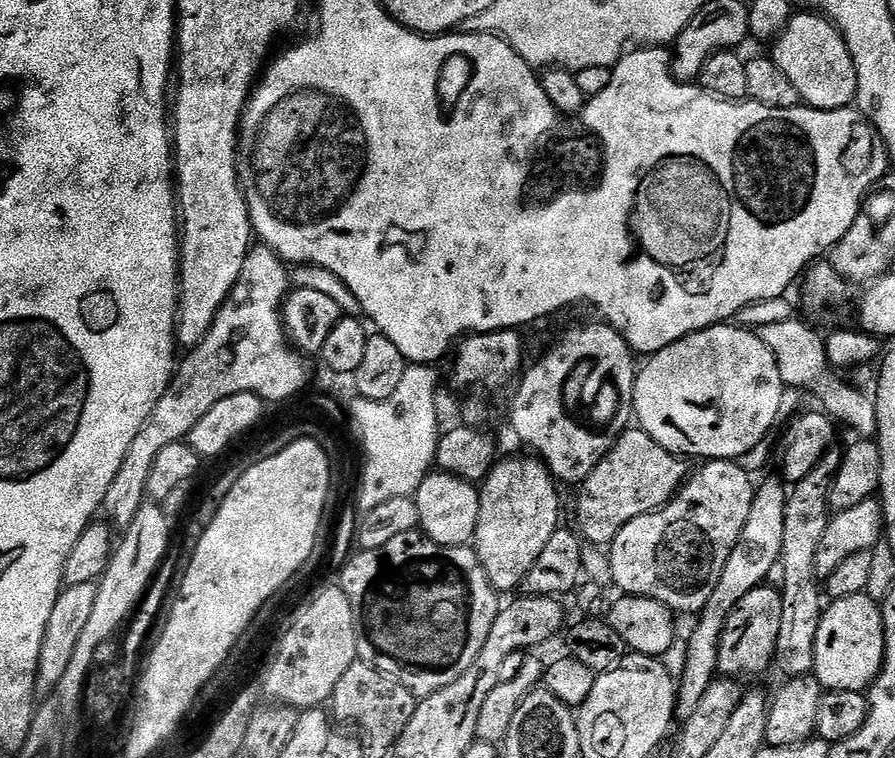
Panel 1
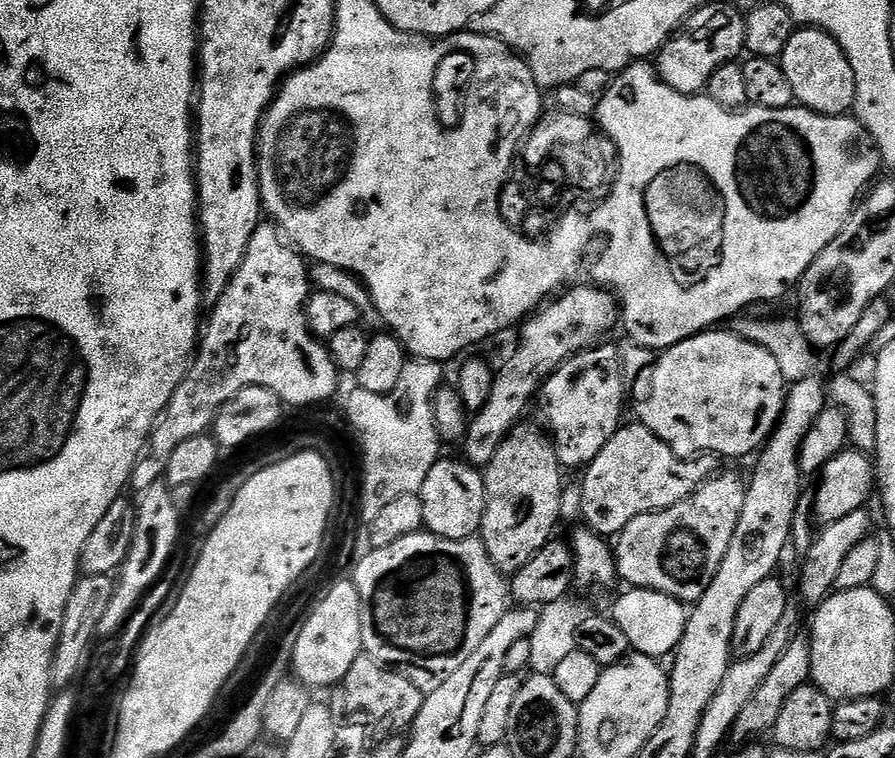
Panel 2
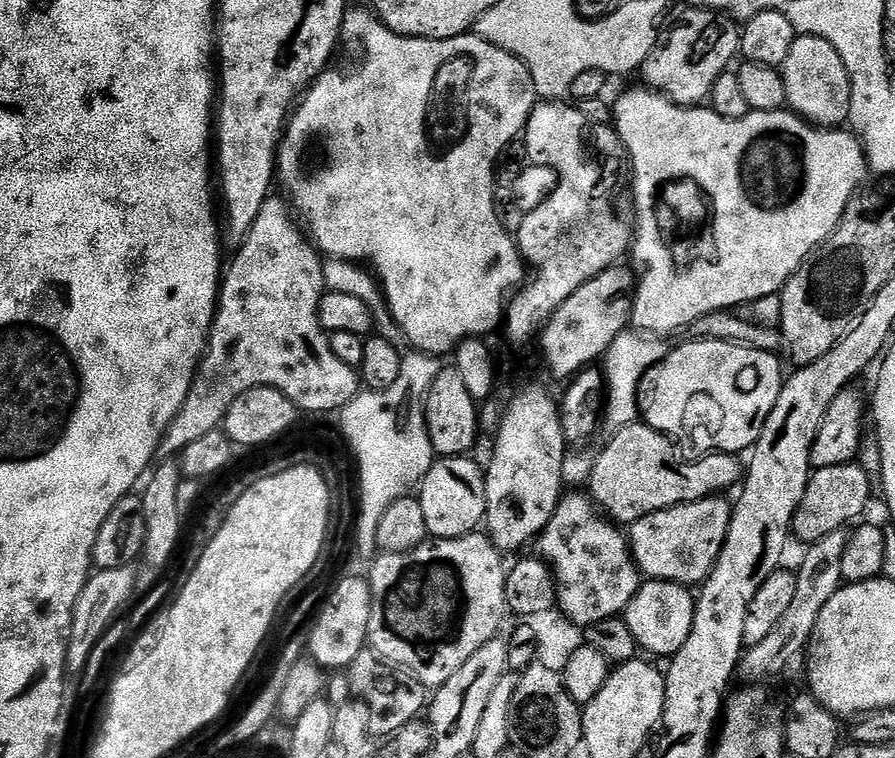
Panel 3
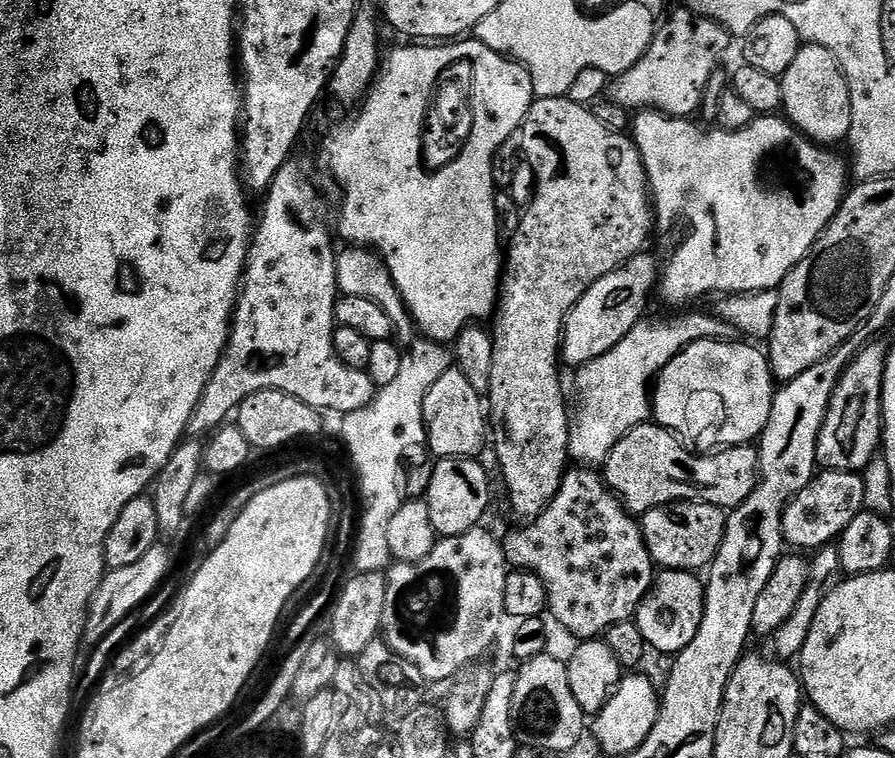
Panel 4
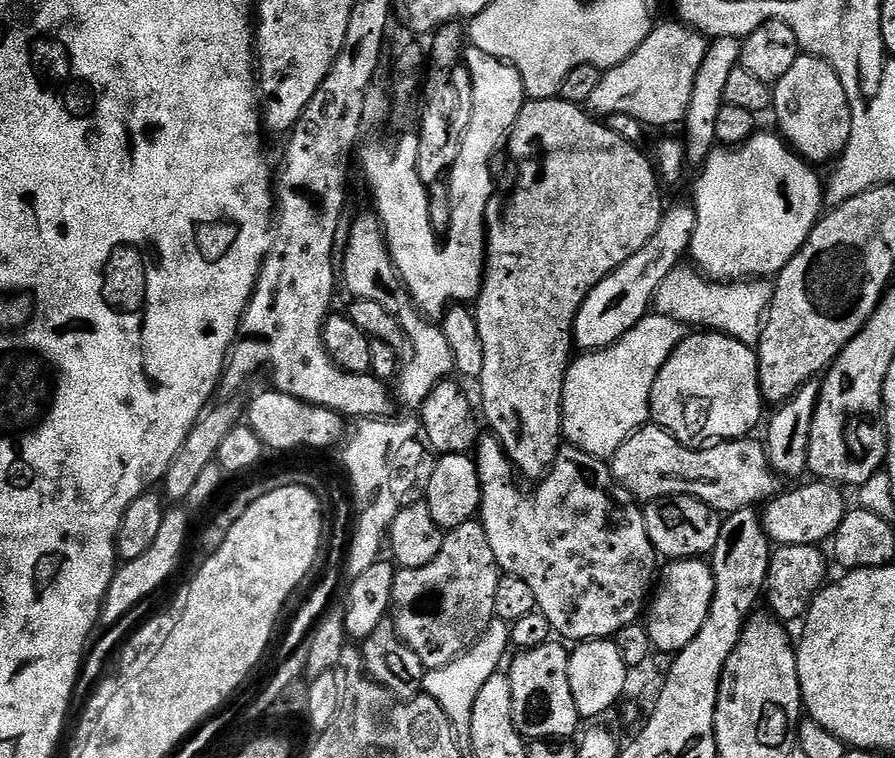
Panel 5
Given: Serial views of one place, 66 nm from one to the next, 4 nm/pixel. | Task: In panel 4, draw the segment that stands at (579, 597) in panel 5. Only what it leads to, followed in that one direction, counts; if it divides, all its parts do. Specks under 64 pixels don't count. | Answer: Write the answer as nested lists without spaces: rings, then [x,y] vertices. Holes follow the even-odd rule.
[[[569,467],[548,507],[536,519],[516,527],[520,528],[503,537],[504,557],[513,569],[535,572],[542,580],[548,595],[550,616],[570,635],[577,636],[577,641],[603,637],[610,626],[633,619],[644,595],[652,589],[652,555],[637,517],[625,508],[623,500],[604,483],[603,475],[595,467]]]

